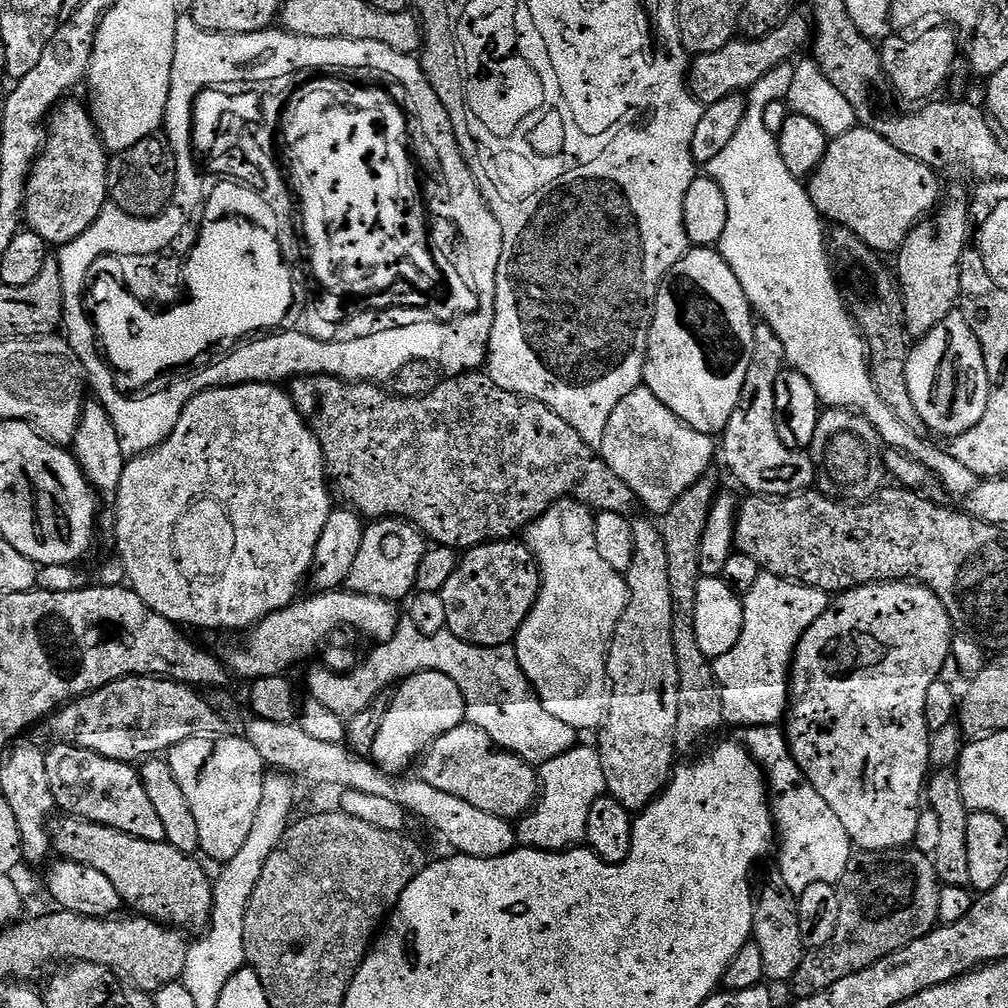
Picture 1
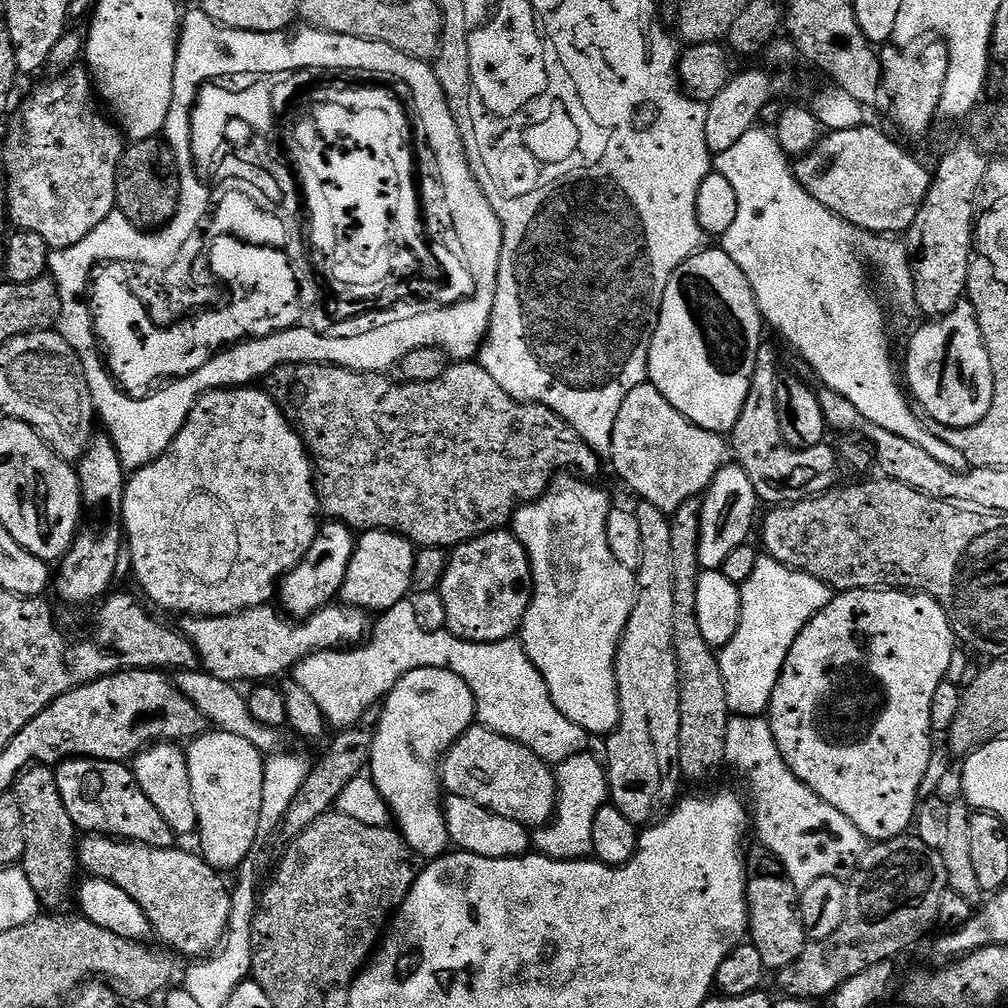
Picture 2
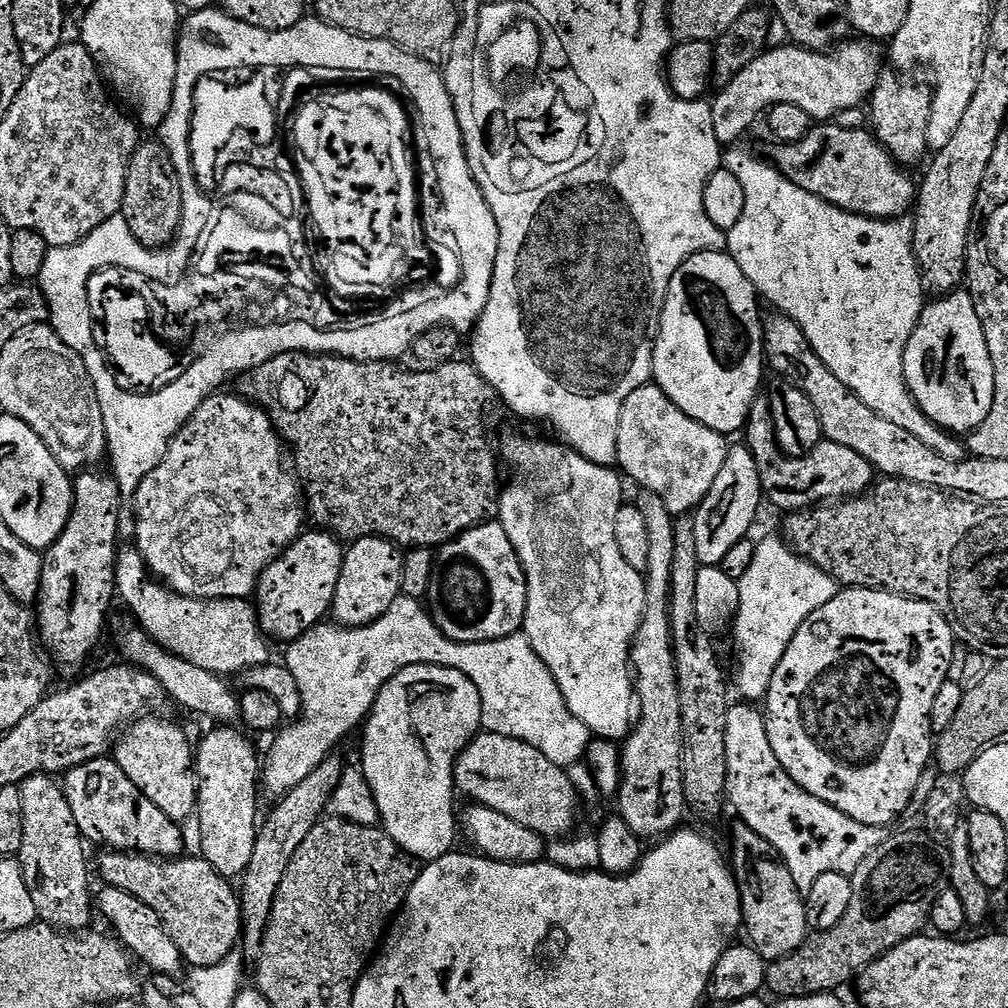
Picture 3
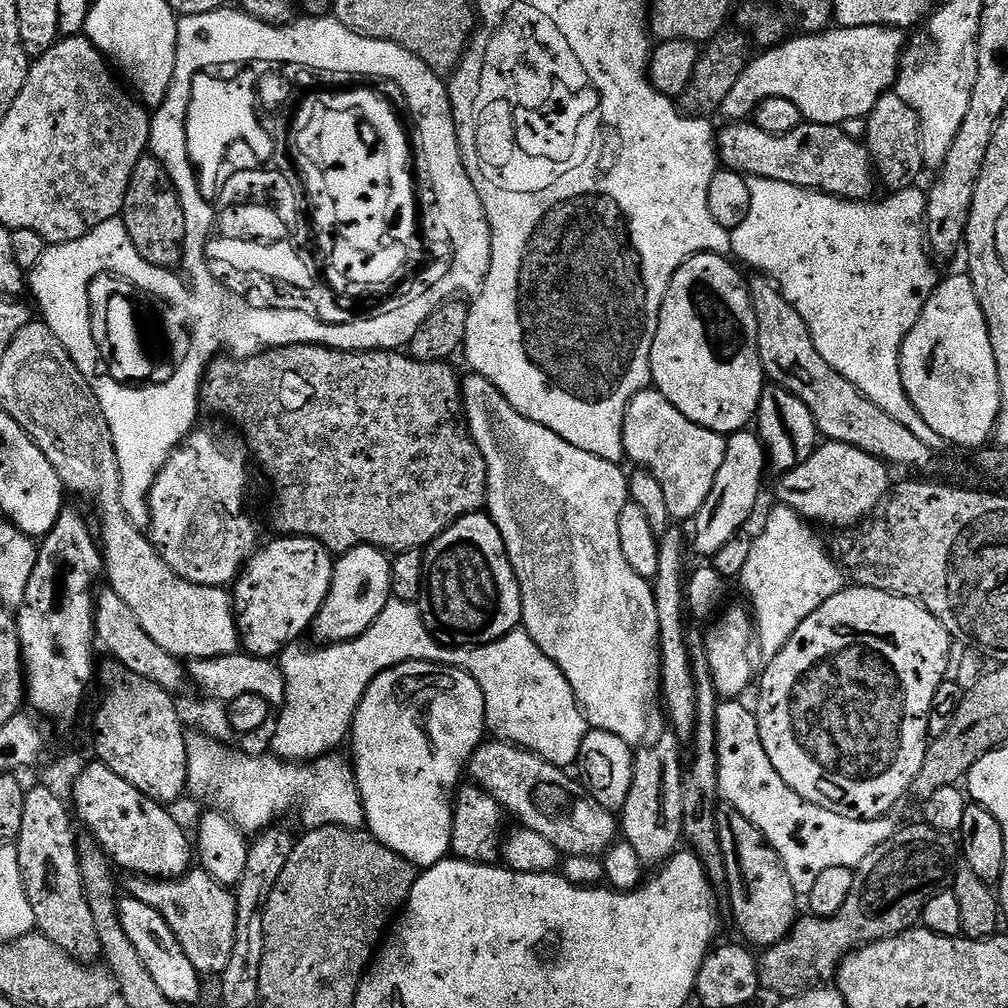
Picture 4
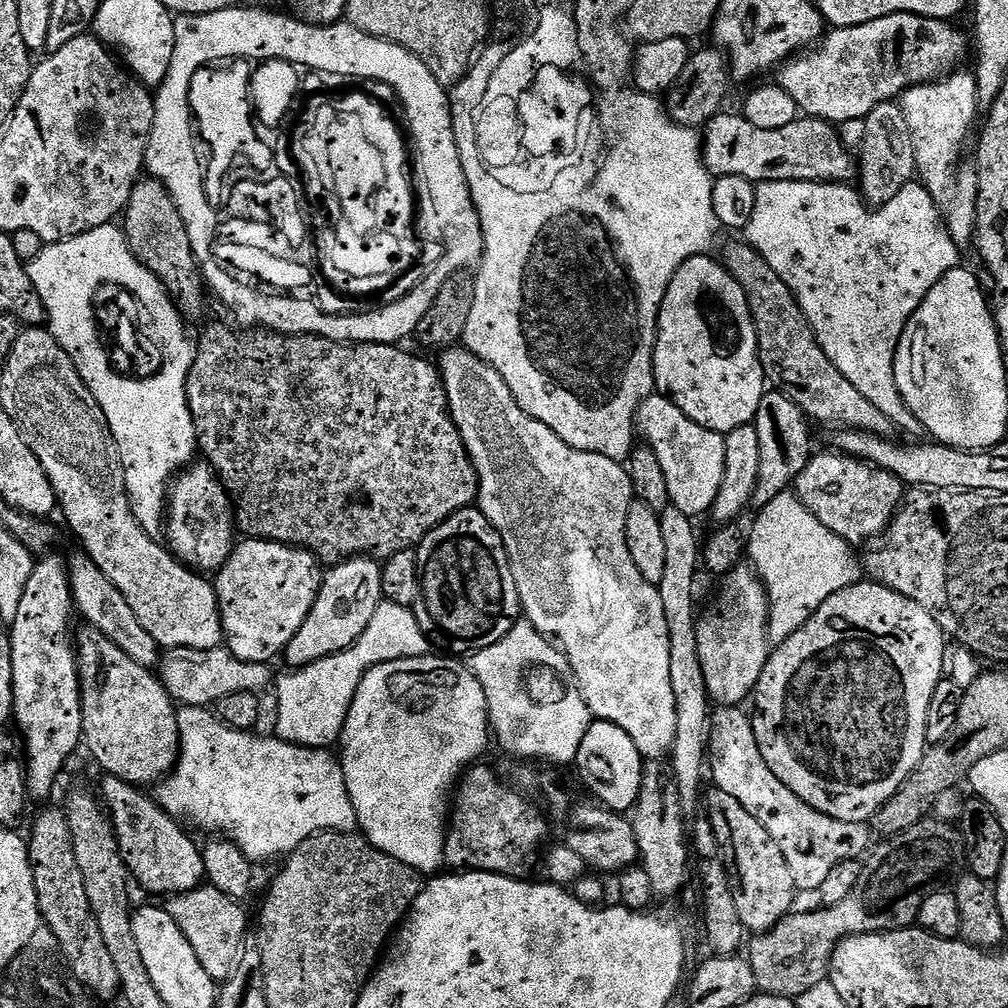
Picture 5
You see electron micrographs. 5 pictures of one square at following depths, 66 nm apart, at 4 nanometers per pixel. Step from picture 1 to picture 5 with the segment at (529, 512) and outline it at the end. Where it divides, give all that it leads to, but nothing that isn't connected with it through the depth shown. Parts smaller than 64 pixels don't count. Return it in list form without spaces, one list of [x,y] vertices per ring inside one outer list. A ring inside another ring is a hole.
[[[216,324],[201,334],[196,344],[196,357],[188,375],[186,398],[196,431],[201,457],[214,469],[232,504],[234,524],[253,540],[273,540],[291,544],[312,553],[317,560],[332,566],[353,556],[387,558],[398,550],[415,549],[431,528],[438,527],[458,510],[473,507],[480,494],[480,479],[470,454],[460,437],[458,426],[448,408],[444,379],[435,363],[403,352],[394,344],[340,344],[324,336],[289,336],[286,332],[237,330]]]

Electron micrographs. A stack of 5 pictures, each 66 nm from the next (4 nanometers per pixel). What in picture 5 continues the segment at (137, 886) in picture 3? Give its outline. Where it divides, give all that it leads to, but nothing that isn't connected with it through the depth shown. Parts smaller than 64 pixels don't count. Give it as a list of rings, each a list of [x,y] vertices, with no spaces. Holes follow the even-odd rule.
[[[201,886],[195,888],[193,892],[171,897],[166,907],[174,922],[178,922],[182,934],[186,934],[186,942],[194,946],[194,954],[198,954],[198,962],[202,962],[206,974],[210,974],[210,978],[217,982],[227,980],[249,935],[248,916],[244,913],[245,905],[222,894],[222,890]]]

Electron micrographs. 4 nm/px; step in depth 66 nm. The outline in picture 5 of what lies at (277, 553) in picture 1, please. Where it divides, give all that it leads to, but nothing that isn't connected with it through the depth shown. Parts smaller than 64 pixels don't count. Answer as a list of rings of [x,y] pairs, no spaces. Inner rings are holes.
[[[207,462],[185,467],[171,481],[166,497],[166,544],[172,555],[201,574],[215,573],[232,552],[232,532],[232,504],[214,469]]]

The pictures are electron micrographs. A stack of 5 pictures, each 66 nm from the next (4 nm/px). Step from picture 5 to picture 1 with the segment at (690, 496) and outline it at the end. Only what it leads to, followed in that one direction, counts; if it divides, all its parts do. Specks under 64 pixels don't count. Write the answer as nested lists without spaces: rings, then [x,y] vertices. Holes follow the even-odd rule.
[[[641,386],[626,394],[626,398],[618,402],[614,414],[610,416],[602,455],[614,472],[630,486],[639,503],[641,500],[650,511],[663,514],[670,510],[670,506],[674,506],[674,502],[678,502],[678,498],[682,498],[682,494],[686,494],[686,490],[690,490],[690,486],[694,486],[694,482],[709,475],[711,468],[708,467],[711,466],[712,459],[715,456],[717,459],[718,456],[718,444],[713,437],[694,430],[678,419],[647,386]]]

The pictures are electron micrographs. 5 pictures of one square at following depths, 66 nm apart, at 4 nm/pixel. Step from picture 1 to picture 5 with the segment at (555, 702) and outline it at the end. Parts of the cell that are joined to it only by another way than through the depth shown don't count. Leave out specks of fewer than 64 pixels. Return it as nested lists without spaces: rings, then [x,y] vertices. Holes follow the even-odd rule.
[[[452,346],[441,351],[439,356],[438,367],[448,395],[448,408],[452,412],[454,422],[460,431],[460,437],[464,439],[464,445],[480,479],[478,507],[485,518],[492,523],[494,530],[498,530],[498,534],[506,546],[510,570],[514,574],[514,586],[518,586],[518,598],[523,619],[530,621],[544,636],[555,638],[558,641],[559,647],[576,676],[582,698],[593,717],[622,726],[622,730],[626,730],[626,734],[630,734],[630,738],[634,738],[634,746],[638,746],[645,761],[659,761],[663,757],[660,755],[663,752],[665,755],[671,749],[675,738],[675,698],[670,684],[670,652],[668,650],[670,632],[667,630],[662,598],[659,597],[657,585],[646,582],[646,578],[642,578],[642,574],[638,574],[638,566],[634,566],[634,558],[630,558],[630,546],[626,546],[626,514],[634,499],[632,480],[628,476],[627,467],[619,460],[611,460],[602,454],[574,450],[566,442],[562,442],[562,438],[558,438],[558,434],[554,434],[554,430],[550,430],[550,426],[530,418],[530,414],[526,414],[522,410],[522,406],[518,406],[514,394],[510,394],[510,386],[506,386],[502,374],[498,374],[498,370],[494,370],[494,366],[490,366],[484,359],[475,356],[467,348]]]

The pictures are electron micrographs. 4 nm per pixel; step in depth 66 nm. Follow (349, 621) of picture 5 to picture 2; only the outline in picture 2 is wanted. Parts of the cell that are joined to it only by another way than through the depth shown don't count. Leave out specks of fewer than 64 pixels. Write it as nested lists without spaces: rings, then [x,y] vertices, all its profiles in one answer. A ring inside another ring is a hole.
[[[399,532],[363,533],[356,541],[356,549],[350,558],[350,570],[346,570],[346,582],[342,582],[339,599],[348,607],[360,608],[369,614],[390,611],[398,602],[409,599],[413,591],[412,575],[417,551],[417,545]]]

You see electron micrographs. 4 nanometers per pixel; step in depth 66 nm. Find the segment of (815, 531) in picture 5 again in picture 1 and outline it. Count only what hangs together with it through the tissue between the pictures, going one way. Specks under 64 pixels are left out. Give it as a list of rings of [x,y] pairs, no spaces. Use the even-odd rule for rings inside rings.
[[[762,574],[758,582],[743,593],[742,599],[745,612],[743,636],[730,654],[722,654],[714,662],[716,681],[724,695],[724,719],[729,725],[742,724],[745,729],[779,725],[790,707],[790,673],[794,653],[807,631],[830,607],[830,596],[821,588],[811,588],[808,584],[786,580],[783,576]]]

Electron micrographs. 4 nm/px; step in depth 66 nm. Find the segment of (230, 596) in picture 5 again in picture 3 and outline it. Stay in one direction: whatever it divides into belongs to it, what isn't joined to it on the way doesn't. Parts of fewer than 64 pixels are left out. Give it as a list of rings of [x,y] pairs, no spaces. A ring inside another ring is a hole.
[[[327,530],[311,531],[305,531],[278,559],[270,562],[270,566],[266,566],[266,570],[260,575],[260,583],[256,585],[254,593],[256,619],[260,621],[260,626],[265,633],[273,637],[276,635],[278,639],[284,640],[283,642],[296,640],[321,623],[331,613],[334,594],[338,590],[338,578],[342,574],[342,562],[346,551],[345,545]]]

